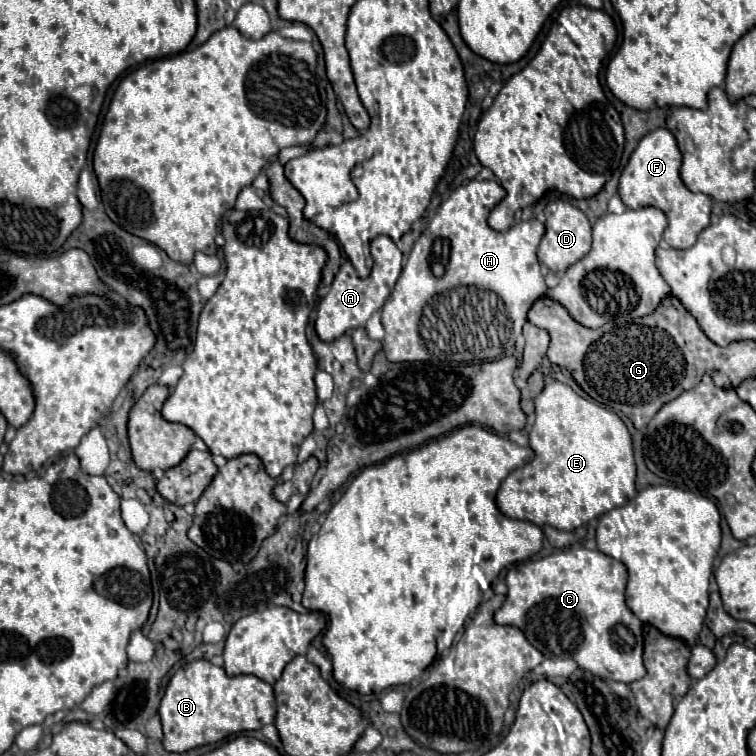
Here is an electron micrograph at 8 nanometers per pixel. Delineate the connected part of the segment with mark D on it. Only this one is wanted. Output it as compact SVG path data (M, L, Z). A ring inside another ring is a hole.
M553 200L545 206L545 236L537 248L539 262L551 272L565 272L571 264L579 262L591 250L591 224L587 216L565 200Z

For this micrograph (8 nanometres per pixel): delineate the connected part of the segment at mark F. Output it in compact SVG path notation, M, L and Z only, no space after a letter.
M657 128L649 132L647 136L641 138L639 146L629 158L627 168L621 174L619 180L619 196L627 208L645 208L645 206L655 206L665 212L669 226L667 232L663 234L663 240L677 250L691 248L695 244L699 232L707 228L709 218L711 218L711 208L713 202L705 194L693 194L681 180L679 176L681 168L681 152L677 146L675 136L667 128Z

